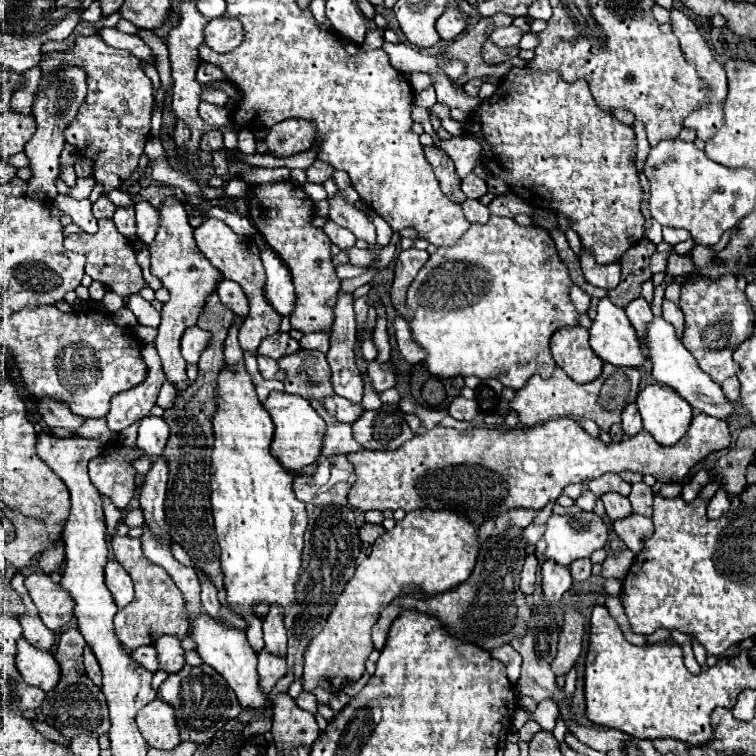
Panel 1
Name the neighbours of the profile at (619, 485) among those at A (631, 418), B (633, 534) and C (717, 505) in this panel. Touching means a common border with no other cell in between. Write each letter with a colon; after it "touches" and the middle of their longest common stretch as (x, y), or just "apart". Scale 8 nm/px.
A: apart
B: apart
C: apart

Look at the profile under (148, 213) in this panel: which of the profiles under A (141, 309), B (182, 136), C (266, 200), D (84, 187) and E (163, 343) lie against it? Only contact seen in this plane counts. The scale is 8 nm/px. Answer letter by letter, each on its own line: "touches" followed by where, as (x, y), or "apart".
A: apart
B: apart
C: apart
D: apart
E: touches (156, 228)

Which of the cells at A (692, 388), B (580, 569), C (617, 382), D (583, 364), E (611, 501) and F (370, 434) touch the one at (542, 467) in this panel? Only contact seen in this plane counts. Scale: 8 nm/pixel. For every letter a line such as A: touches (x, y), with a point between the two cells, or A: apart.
A: touches (710, 415)
B: apart
C: touches (548, 420)
D: apart
E: apart
F: touches (390, 448)

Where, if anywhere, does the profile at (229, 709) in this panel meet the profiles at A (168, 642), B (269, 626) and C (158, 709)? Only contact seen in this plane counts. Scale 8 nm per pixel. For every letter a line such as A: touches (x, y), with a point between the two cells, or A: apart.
A: touches (177, 671)
B: apart
C: touches (174, 716)

